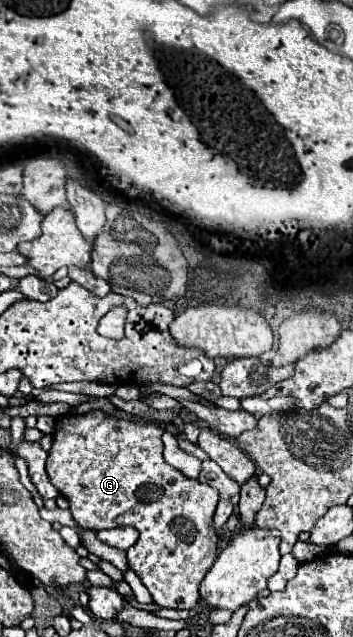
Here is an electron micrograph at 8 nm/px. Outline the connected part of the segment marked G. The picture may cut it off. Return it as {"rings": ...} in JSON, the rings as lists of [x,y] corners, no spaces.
{"rings":[[[104,412],[72,414],[58,420],[52,448],[48,452],[46,472],[50,482],[70,502],[74,520],[88,530],[102,530],[112,526],[132,526],[140,532],[134,546],[128,548],[128,566],[138,574],[150,590],[156,604],[162,608],[188,610],[200,600],[198,586],[206,576],[218,554],[218,536],[212,528],[212,516],[218,504],[218,492],[198,480],[188,480],[182,472],[164,462],[160,440],[162,428],[154,424],[140,424],[108,416]]]}

